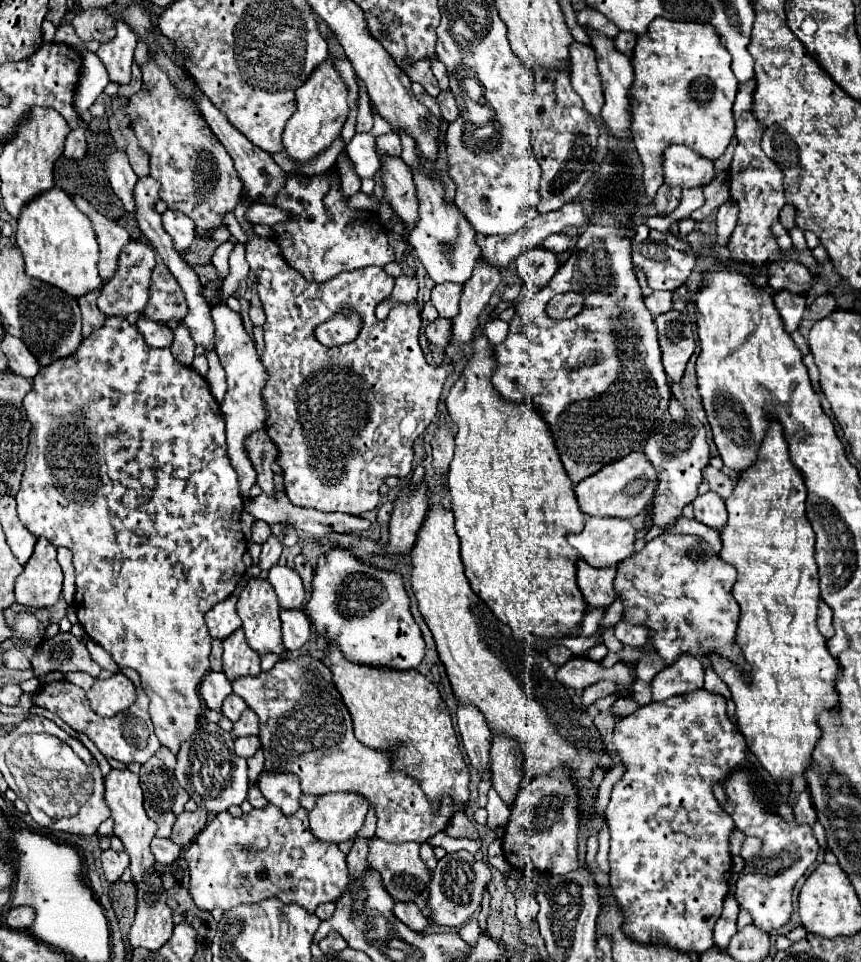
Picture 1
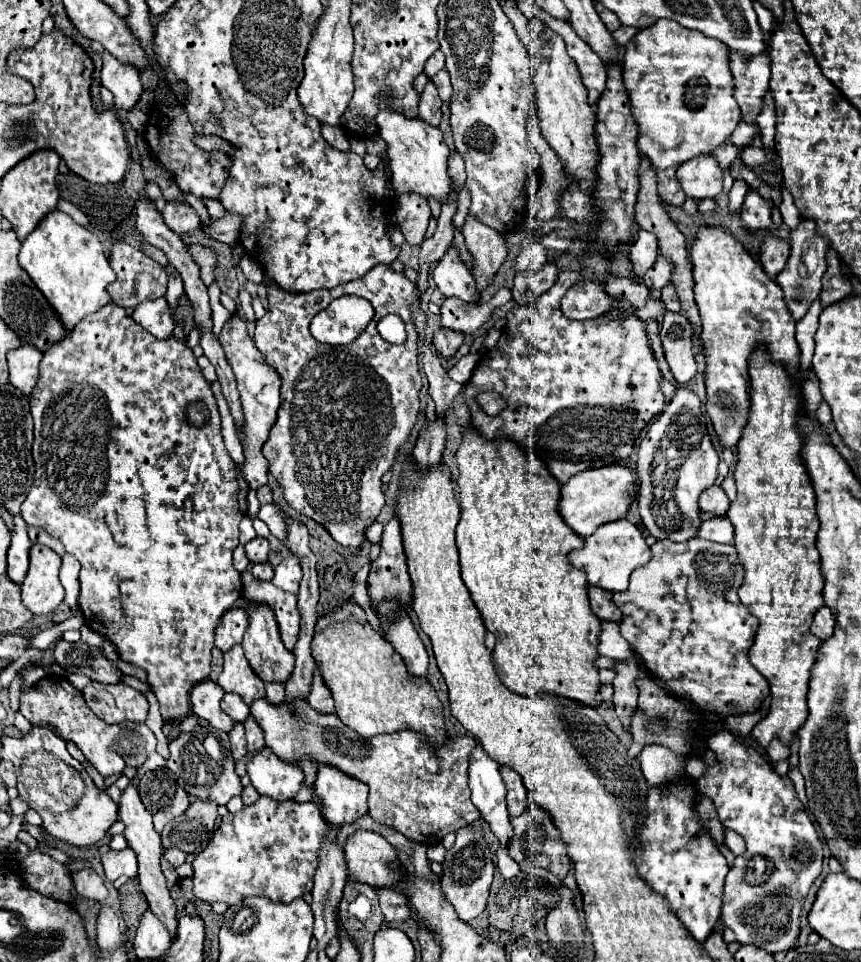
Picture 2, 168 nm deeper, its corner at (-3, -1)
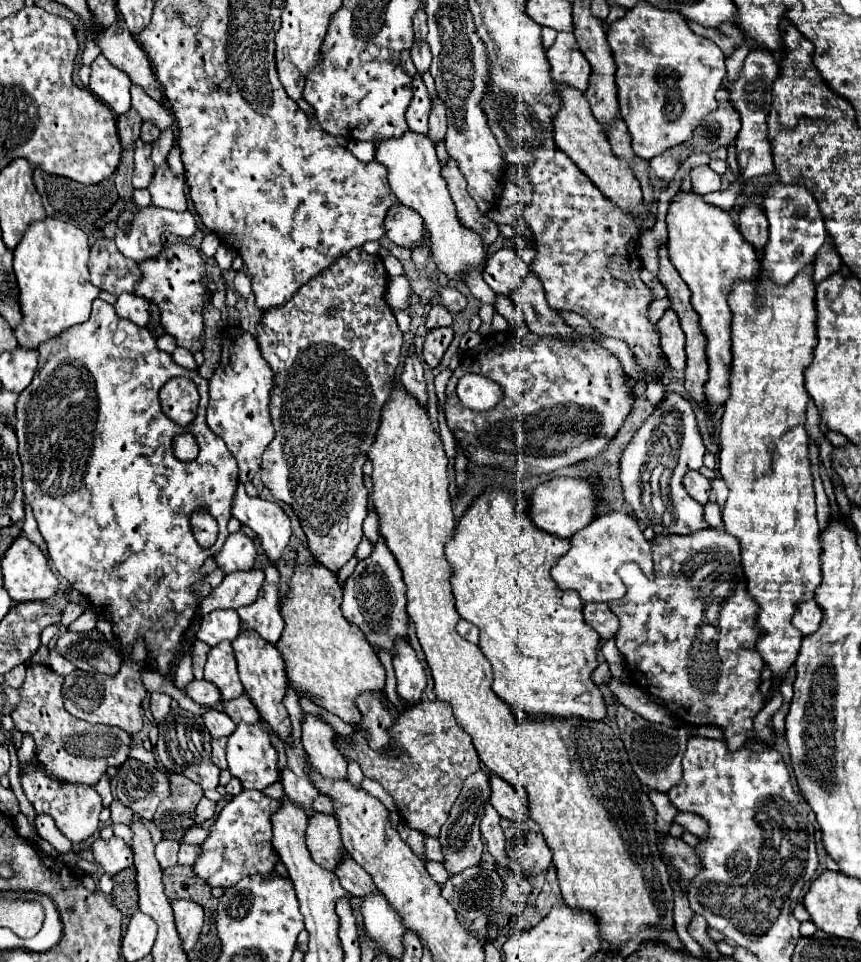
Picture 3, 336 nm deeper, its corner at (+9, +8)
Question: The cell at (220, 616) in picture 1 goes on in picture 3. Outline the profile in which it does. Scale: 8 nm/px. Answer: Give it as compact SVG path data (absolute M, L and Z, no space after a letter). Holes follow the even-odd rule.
M210 611L202 617L196 639L214 647L220 641L234 641L240 633L240 617L236 611Z

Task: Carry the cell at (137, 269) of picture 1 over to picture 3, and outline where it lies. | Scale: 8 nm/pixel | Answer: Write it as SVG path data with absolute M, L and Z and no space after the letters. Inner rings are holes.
M96 239L90 247L90 283L102 291L120 295L134 293L134 281L140 281L138 263L124 257L112 239Z

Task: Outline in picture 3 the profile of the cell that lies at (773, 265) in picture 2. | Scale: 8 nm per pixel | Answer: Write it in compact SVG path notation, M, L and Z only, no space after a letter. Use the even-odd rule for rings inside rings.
M744 203L738 215L738 225L742 235L756 247L756 251L762 251L768 243L768 219L762 207L756 203Z

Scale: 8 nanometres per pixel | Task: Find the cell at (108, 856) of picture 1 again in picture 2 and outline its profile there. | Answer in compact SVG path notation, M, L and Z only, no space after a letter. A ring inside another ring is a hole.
M130 848L124 850L108 850L102 856L102 866L106 872L106 878L114 882L118 876L128 876L134 878L138 868L136 868L136 854Z

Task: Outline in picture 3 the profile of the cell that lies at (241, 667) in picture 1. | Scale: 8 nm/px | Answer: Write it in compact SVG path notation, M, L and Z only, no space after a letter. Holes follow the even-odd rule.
M218 643L210 649L208 661L204 665L204 679L214 683L222 695L222 701L234 699L244 693L244 687L238 677L236 659L232 643Z

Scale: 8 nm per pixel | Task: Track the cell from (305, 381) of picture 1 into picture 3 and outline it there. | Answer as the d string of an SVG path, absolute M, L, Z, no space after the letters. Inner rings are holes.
M354 247L352 251L348 251L348 255L342 255L340 259L336 259L336 263L332 263L332 267L328 267L328 271L324 271L324 275L320 273L320 275L312 277L304 287L300 287L300 291L286 305L274 307L274 309L262 313L262 321L258 323L258 339L256 341L258 341L258 347L262 351L262 357L270 363L270 367L274 371L270 415L272 415L272 423L276 429L274 441L266 447L266 451L262 455L262 481L270 489L274 499L288 503L294 509L294 513L300 519L302 531L306 533L306 545L308 545L312 557L320 565L328 567L332 573L338 573L340 567L344 567L344 563L348 563L348 559L354 557L356 547L362 541L362 521L364 521L364 515L368 513L368 491L366 491L364 481L362 481L362 465L364 465L366 453L376 437L376 429L380 425L380 415L382 415L382 405L390 397L388 383L394 379L398 363L400 363L402 331L398 329L396 317L384 299L386 285L388 285L388 275L386 275L386 269L384 269L380 255L370 255L370 253L364 253L362 247Z

